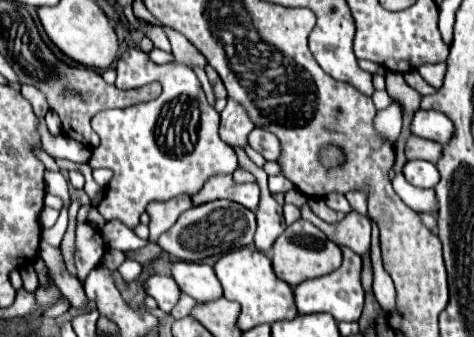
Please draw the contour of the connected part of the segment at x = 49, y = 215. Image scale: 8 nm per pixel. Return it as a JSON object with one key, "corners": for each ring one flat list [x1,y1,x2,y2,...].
{"corners":[[44,207,44,209,42,209,42,213,40,213,40,225,42,225,44,229,52,227,52,225,56,223,56,219,58,219,58,211,56,211,56,209,50,209,50,207]]}

